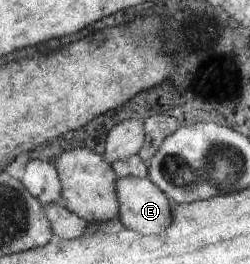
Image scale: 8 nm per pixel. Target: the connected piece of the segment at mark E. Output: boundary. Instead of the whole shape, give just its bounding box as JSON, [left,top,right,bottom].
[119,178,175,235]

